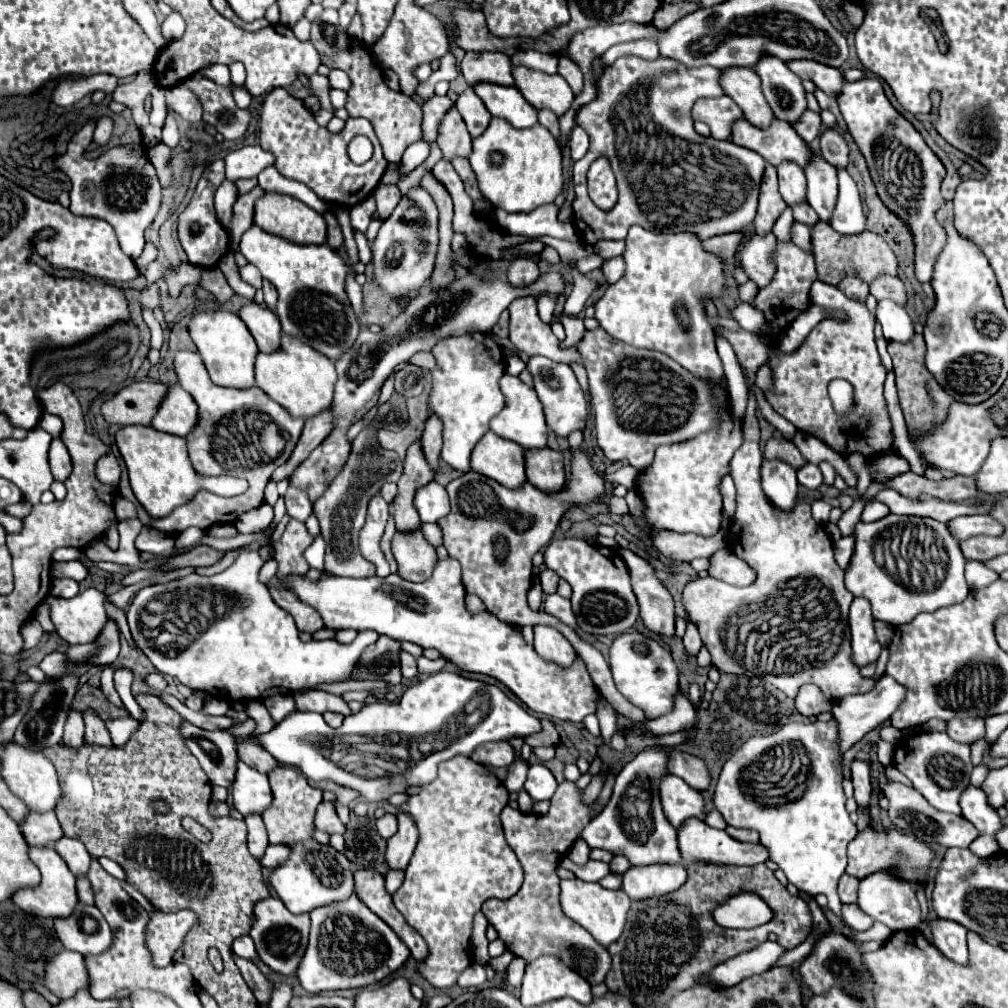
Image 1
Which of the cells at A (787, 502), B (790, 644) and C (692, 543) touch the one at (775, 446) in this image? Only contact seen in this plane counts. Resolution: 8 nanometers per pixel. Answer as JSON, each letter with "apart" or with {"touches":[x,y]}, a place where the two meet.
{"A":{"touches":[782,460]},"B":{"touches":[762,451]},"C":"apart"}

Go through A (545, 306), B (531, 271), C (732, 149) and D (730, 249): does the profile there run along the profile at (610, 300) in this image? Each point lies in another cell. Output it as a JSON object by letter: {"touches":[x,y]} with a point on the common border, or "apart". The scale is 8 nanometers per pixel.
{"A":"apart","B":"apart","C":{"touches":[663,230]},"D":{"touches":[711,252]}}

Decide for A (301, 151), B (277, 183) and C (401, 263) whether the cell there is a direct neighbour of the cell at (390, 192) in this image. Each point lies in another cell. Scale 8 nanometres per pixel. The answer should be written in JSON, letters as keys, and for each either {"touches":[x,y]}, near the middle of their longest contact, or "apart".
{"A":{"touches":[374,188]},"B":"apart","C":{"touches":[394,208]}}

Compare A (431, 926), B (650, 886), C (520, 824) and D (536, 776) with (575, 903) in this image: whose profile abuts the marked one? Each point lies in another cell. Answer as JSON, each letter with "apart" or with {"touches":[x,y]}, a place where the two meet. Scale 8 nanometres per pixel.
{"A":"apart","B":{"touches":[626,894]},"C":{"touches":[575,921]},"D":"apart"}

